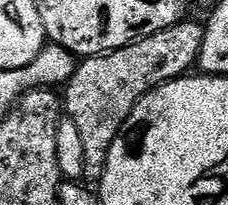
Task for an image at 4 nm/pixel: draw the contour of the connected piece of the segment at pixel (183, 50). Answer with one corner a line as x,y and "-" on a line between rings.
183,18
160,34
152,34
103,56
85,57
75,67
72,78
64,85
64,112
68,119
76,122
76,130
80,130
87,181
101,181
112,142
116,142
140,98
153,88
187,75
197,65
206,30
201,23
190,19

